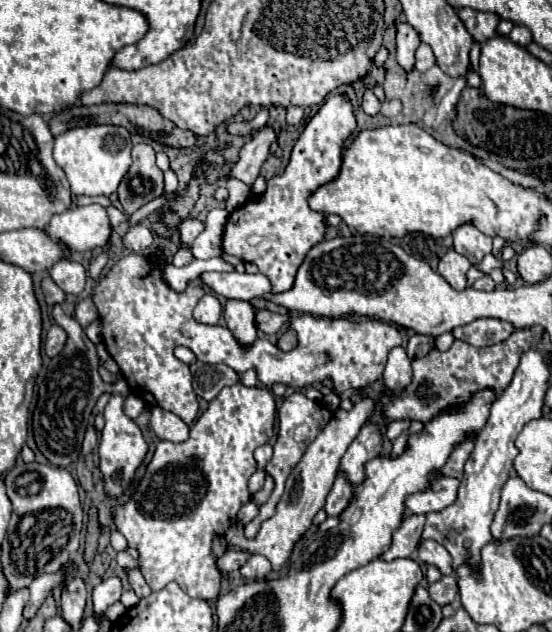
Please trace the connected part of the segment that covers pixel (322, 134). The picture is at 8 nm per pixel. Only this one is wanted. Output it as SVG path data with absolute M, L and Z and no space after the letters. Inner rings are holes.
M346 94L328 96L298 138L284 174L268 180L268 188L260 198L246 202L228 216L222 236L224 254L254 262L258 270L272 282L274 292L292 288L300 262L304 262L308 250L314 244L324 240L324 216L310 210L308 196L312 190L338 176L346 136L350 136L354 130L356 118L350 98Z

